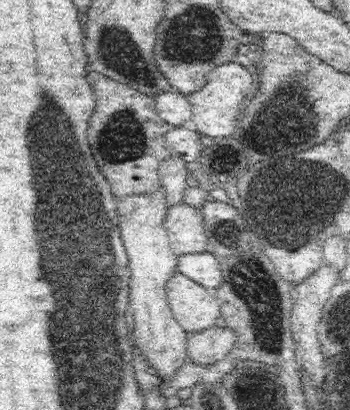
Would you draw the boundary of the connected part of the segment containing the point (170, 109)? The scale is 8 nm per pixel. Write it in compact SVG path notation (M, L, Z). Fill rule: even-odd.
M167 91L153 98L156 112L172 128L183 127L187 120L192 120L192 110L188 98L183 93Z

